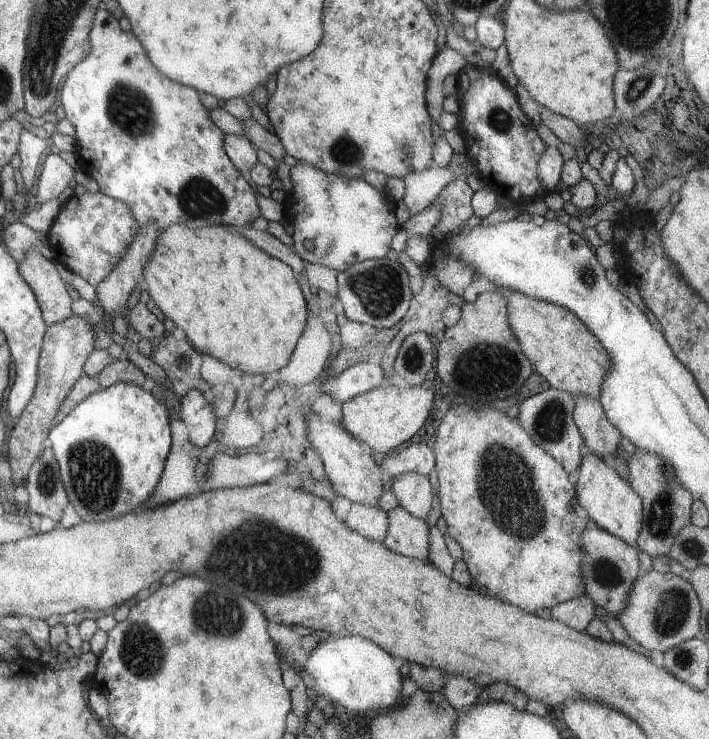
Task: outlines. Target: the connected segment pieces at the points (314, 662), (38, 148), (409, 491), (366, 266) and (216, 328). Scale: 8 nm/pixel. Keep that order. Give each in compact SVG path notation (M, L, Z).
M330 635L321 641L307 656L307 673L314 677L313 689L318 695L342 704L348 711L360 716L386 712L400 706L403 678L400 661L374 642L359 636L336 637Z
M22 129L18 156L21 158L19 170L23 176L25 190L29 190L32 186L36 178L36 168L42 160L42 152L48 146L52 146L50 140L44 140L27 129Z
M412 471L396 475L391 491L403 509L412 516L426 520L432 510L432 499L435 495L429 477Z
M388 257L366 259L351 264L338 273L337 287L338 298L347 318L357 323L372 325L379 330L394 326L406 314L414 298L408 273L402 264Z
M226 224L203 226L199 229L191 229L182 225L170 225L160 232L156 240L155 250L147 260L143 268L142 276L147 284L147 292L154 302L161 308L166 317L173 320L178 327L187 334L187 340L202 356L208 355L224 361L233 369L243 373L266 375L274 370L279 371L287 365L291 354L294 352L298 339L305 329L308 318L308 304L304 298L303 290L296 280L295 272L281 260L270 256L266 251L258 248L251 240L248 240L238 228Z

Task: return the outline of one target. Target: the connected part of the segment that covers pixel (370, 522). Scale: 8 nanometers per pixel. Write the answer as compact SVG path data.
M352 503L345 522L363 537L381 542L388 530L388 512L382 508Z

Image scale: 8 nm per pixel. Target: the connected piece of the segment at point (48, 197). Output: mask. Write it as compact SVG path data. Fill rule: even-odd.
M54 150L44 160L39 176L38 193L35 194L39 204L57 199L74 178L76 170L64 161Z

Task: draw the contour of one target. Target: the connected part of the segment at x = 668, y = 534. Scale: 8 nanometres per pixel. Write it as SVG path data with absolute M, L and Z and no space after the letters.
M638 449L630 456L625 455L629 464L629 482L643 502L644 522L637 538L637 548L652 557L668 554L679 530L691 522L693 496L677 479L669 462L656 453Z

